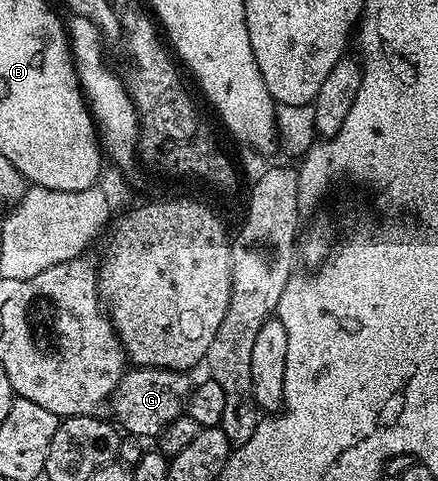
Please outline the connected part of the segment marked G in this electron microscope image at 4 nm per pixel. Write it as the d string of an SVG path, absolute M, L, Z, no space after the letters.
M140 366L127 369L120 384L108 399L113 421L123 431L141 440L157 439L162 430L169 428L184 414L186 401L192 389L191 375L181 370L165 370L155 366Z

